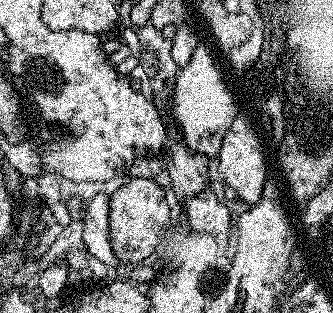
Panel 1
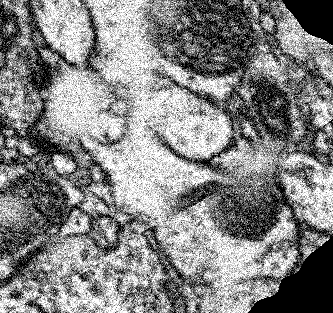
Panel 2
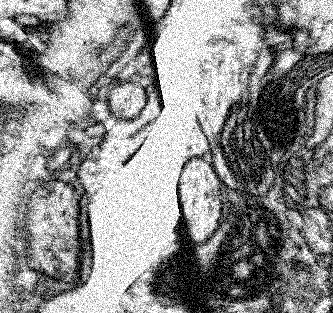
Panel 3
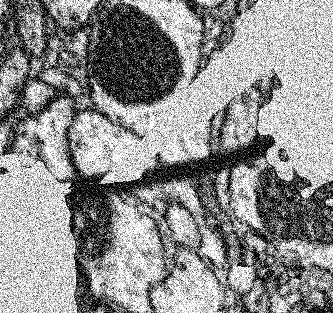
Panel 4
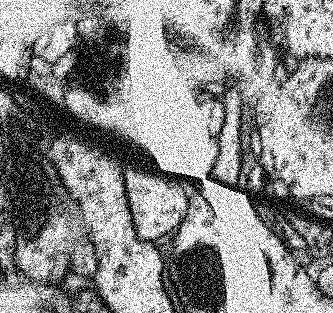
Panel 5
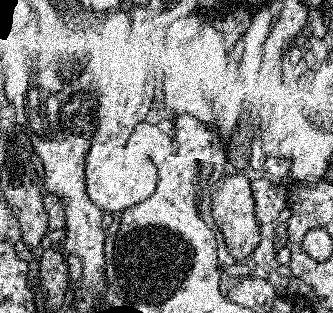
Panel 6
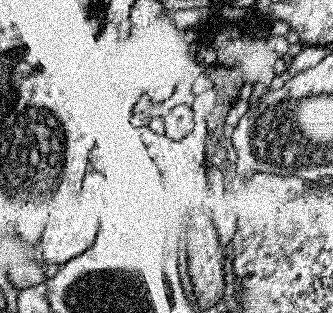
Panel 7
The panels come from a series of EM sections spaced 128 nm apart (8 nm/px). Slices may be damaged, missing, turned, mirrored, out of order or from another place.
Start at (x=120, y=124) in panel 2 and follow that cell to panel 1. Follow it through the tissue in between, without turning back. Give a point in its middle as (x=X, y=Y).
(x=184, y=44)

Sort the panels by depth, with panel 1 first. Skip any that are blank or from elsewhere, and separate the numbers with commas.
1, 5, 6, 4, 7, 2, 3

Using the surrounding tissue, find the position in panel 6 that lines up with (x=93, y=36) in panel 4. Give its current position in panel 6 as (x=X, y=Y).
(x=118, y=278)

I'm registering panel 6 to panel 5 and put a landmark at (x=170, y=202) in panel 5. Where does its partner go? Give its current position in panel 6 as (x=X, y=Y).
(x=132, y=183)

